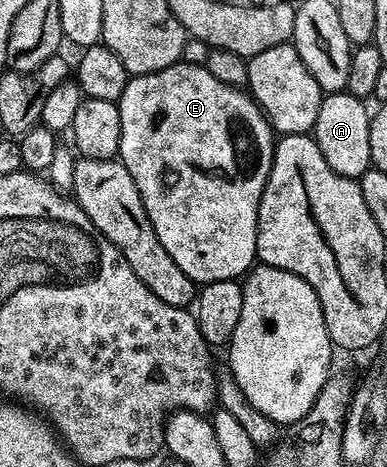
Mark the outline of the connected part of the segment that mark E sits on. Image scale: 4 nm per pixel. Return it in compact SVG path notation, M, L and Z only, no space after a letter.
M174 63L172 67L161 69L157 73L136 75L128 78L125 93L118 101L121 117L121 137L119 138L118 158L129 169L129 177L133 177L133 185L137 185L137 193L141 193L141 201L145 205L145 213L157 233L157 241L165 245L165 253L181 265L181 273L185 273L197 285L221 281L222 279L239 279L246 276L256 262L255 242L257 241L257 217L261 193L267 184L271 172L271 158L275 152L276 136L271 130L267 116L259 108L259 104L251 98L246 90L230 87L225 81L217 81L206 66L198 63Z

